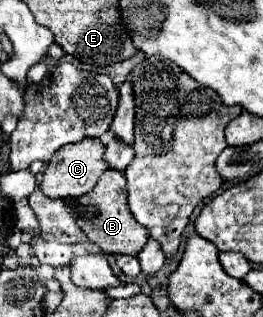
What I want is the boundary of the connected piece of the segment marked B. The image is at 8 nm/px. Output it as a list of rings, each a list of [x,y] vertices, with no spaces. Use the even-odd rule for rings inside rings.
[[[112,168],[106,170],[106,172],[100,176],[98,184],[94,186],[94,190],[90,190],[90,192],[84,194],[84,196],[80,196],[78,202],[80,202],[80,206],[84,206],[84,208],[90,206],[90,210],[94,210],[94,214],[88,214],[88,216],[84,216],[84,218],[80,216],[76,222],[78,222],[78,226],[86,232],[86,236],[88,236],[94,244],[98,244],[98,246],[102,248],[104,254],[130,254],[130,256],[136,256],[136,254],[144,248],[144,244],[146,244],[146,240],[148,240],[148,232],[146,232],[144,226],[140,226],[140,224],[134,220],[132,212],[128,210],[124,172],[112,170]]]

